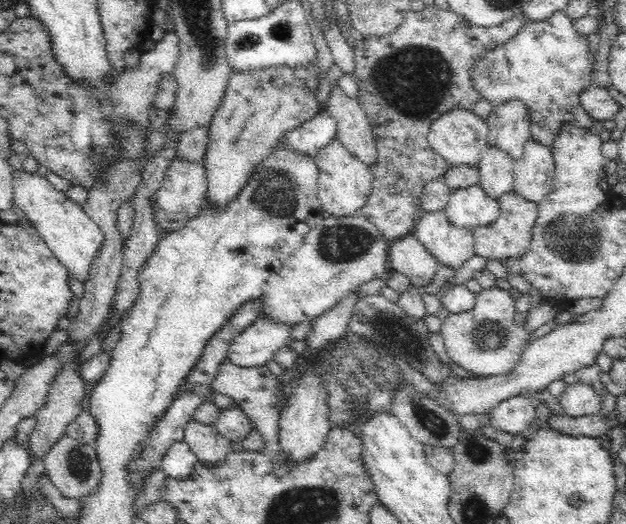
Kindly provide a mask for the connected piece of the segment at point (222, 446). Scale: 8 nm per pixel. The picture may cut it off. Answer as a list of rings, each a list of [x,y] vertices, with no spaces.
[[[199,421],[186,423],[184,442],[191,448],[199,462],[209,466],[223,461],[231,451],[229,440],[220,435],[214,426],[203,425]]]

